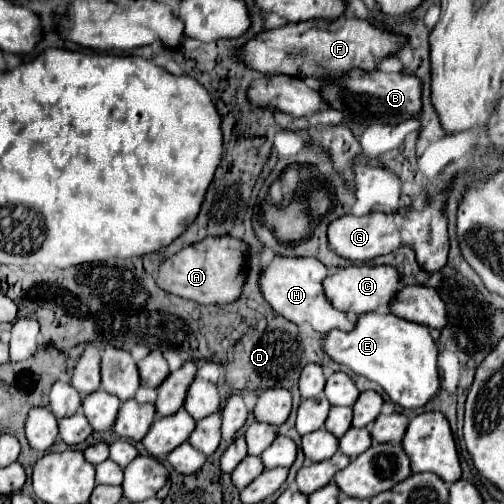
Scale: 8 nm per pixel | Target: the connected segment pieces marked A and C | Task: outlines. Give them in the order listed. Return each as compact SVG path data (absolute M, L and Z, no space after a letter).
M208 236L206 240L176 252L160 266L158 286L170 294L190 298L198 304L228 304L240 298L246 282L244 262L248 256L248 244L232 236Z
M348 266L342 270L334 270L334 274L326 280L324 288L330 294L330 300L336 308L342 308L350 316L362 316L366 312L384 310L388 312L390 302L396 296L400 284L400 272L392 266Z

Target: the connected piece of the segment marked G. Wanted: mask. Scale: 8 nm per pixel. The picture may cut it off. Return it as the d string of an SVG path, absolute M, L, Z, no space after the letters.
M440 192L432 196L430 200L426 200L422 210L408 206L406 212L392 212L392 214L384 214L384 212L370 212L366 216L346 214L330 224L328 242L336 250L338 256L352 260L352 262L372 260L376 256L390 254L398 246L410 246L420 266L426 272L436 272L438 268L444 268L448 250L450 250L448 218L444 214L446 198L448 198L448 192Z

